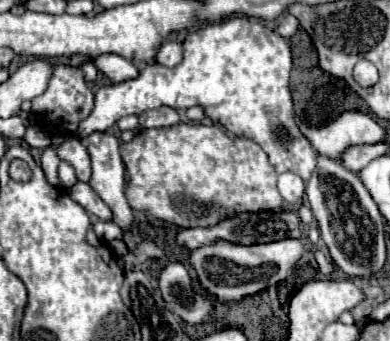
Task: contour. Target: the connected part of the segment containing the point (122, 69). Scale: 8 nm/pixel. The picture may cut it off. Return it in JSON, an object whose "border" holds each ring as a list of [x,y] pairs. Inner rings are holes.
{"border":[[[108,53],[108,55],[98,55],[94,59],[94,65],[98,67],[98,71],[102,71],[112,83],[120,83],[126,79],[134,79],[138,75],[138,69],[124,57],[116,55],[116,53]]]}

